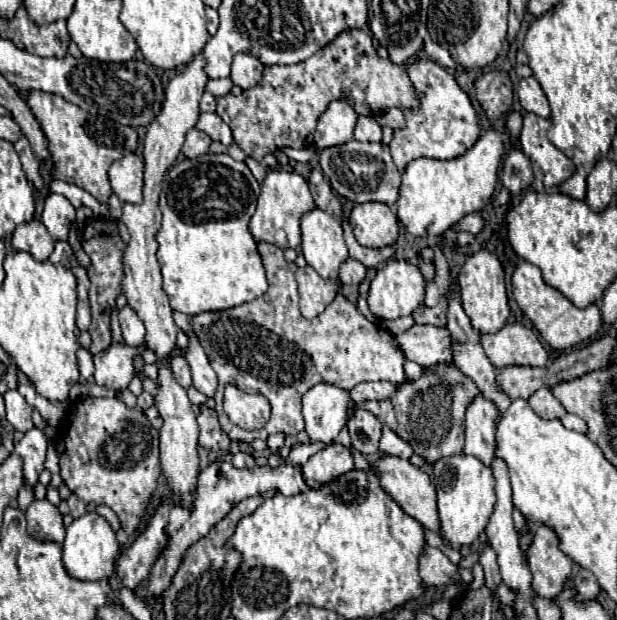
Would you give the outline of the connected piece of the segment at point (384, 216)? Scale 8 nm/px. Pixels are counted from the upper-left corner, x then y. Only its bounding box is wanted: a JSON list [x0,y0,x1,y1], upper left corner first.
[349,203,399,247]

